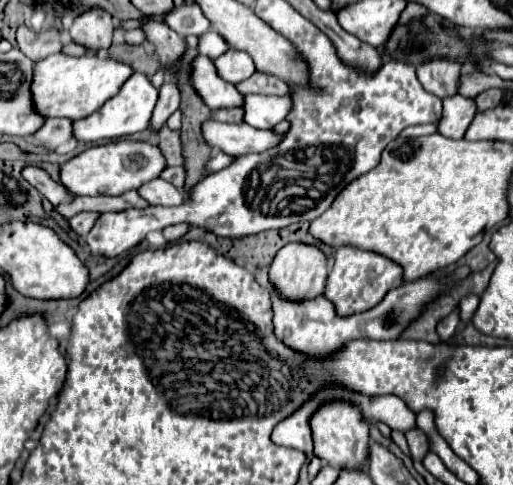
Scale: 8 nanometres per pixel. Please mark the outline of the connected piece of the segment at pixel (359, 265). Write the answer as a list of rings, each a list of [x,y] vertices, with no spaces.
[[[343,245],[335,253],[335,265],[329,273],[329,285],[325,285],[325,297],[331,299],[337,307],[337,313],[345,317],[375,307],[399,279],[403,279],[403,269],[385,255]]]

